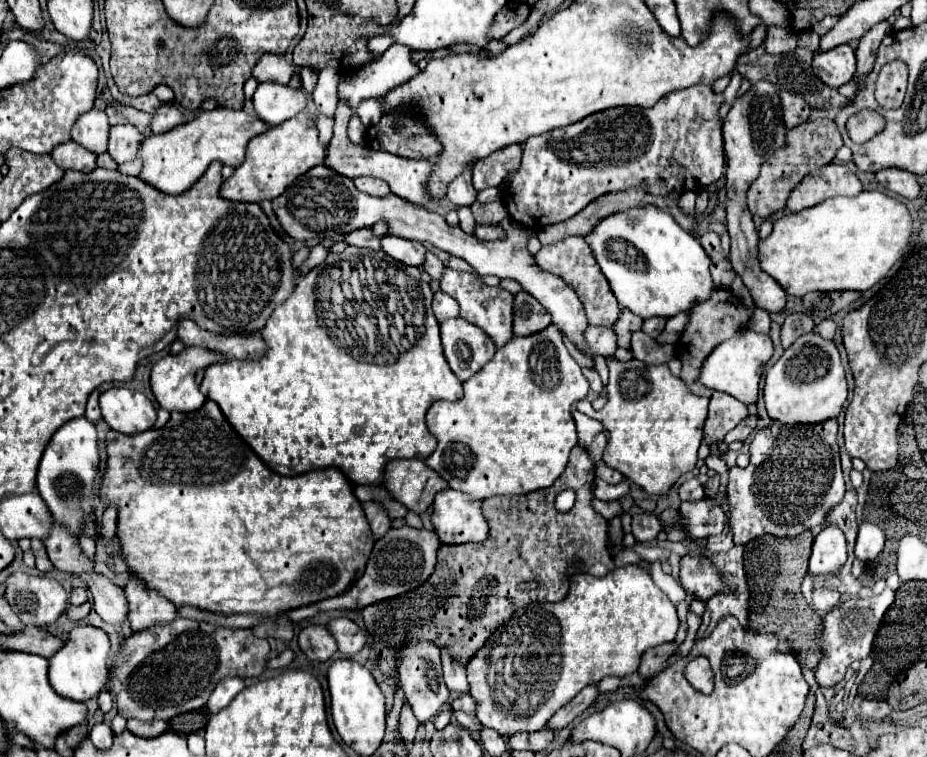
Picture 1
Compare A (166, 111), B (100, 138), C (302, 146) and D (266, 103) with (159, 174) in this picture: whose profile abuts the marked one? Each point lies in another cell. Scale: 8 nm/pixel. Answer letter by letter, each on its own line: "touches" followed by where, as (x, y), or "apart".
A: touches (171, 128)
B: apart
C: touches (248, 143)
D: touches (262, 120)

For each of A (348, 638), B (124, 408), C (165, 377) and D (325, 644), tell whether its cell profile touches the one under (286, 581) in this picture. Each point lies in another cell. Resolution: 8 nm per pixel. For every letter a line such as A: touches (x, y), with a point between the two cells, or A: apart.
A: apart
B: touches (130, 434)
C: touches (189, 411)
D: apart

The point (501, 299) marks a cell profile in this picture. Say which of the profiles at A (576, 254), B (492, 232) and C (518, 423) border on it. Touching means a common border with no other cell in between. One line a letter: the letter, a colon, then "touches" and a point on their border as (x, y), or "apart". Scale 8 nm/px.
A: apart
B: apart
C: touches (505, 344)

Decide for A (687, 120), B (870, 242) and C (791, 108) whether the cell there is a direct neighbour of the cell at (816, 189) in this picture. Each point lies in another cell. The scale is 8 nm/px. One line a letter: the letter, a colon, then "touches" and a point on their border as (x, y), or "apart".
A: apart
B: touches (827, 198)
C: apart

